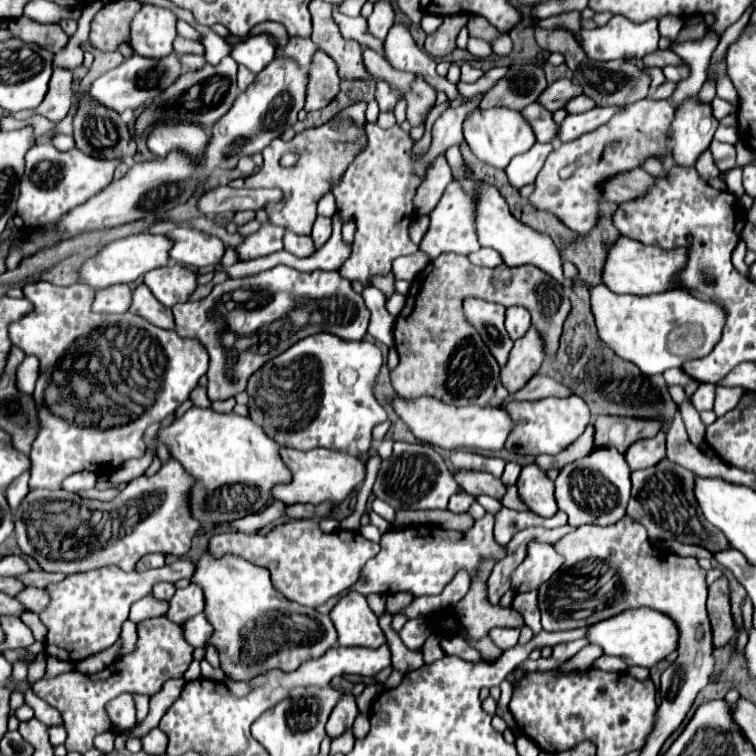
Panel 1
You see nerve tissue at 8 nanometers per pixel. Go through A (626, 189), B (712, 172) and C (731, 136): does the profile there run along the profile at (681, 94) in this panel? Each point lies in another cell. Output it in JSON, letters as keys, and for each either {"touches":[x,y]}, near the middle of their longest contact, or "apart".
{"A":"apart","B":"apart","C":"apart"}

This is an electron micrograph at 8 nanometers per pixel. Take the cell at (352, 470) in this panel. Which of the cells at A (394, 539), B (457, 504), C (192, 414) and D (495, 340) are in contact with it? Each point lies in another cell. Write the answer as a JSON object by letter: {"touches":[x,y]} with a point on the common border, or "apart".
{"A":"apart","B":"apart","C":{"touches":[285,483]},"D":"apart"}

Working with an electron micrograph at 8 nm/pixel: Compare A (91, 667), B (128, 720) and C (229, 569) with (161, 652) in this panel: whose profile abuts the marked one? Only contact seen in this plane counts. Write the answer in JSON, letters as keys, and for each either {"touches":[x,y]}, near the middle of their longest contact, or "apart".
{"A":{"touches":[96,672]},"B":{"touches":[108,703]},"C":"apart"}

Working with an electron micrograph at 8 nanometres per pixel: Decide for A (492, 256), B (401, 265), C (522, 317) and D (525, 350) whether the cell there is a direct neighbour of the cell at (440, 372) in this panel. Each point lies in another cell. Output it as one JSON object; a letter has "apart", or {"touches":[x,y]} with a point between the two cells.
{"A":{"touches":[483,265]},"B":{"touches":[421,271]},"C":{"touches":[521,305]},"D":{"touches":[544,339]}}

